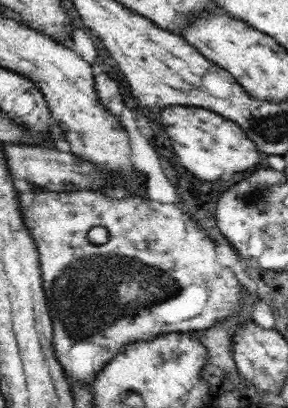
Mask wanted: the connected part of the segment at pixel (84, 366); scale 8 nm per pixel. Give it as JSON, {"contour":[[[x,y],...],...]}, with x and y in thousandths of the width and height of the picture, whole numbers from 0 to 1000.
{"contour":[[[97,463],[94,471],[66,473],[66,502],[73,502],[73,522],[80,522],[80,547],[94,551],[94,561],[108,566],[108,576],[122,588],[135,618],[135,640],[149,679],[149,706],[156,713],[167,762],[184,787],[184,848],[191,873],[212,897],[219,912],[233,922],[243,939],[274,939],[295,951],[309,951],[326,936],[340,912],[424,860],[438,843],[469,838],[517,838],[538,833],[552,824],[580,819],[622,819],[642,814],[684,814],[736,804],[747,789],[781,784],[788,775],[816,770],[837,745],[844,745],[844,725],[837,725],[837,691],[816,681],[816,672],[795,657],[774,657],[753,645],[750,598],[760,591],[750,583],[719,578],[712,569],[684,561],[684,551],[670,544],[656,527],[635,522],[611,502],[556,500],[538,490],[493,480],[417,480],[372,483],[347,471],[316,466],[267,466],[253,471],[139,471],[135,463]]]}

